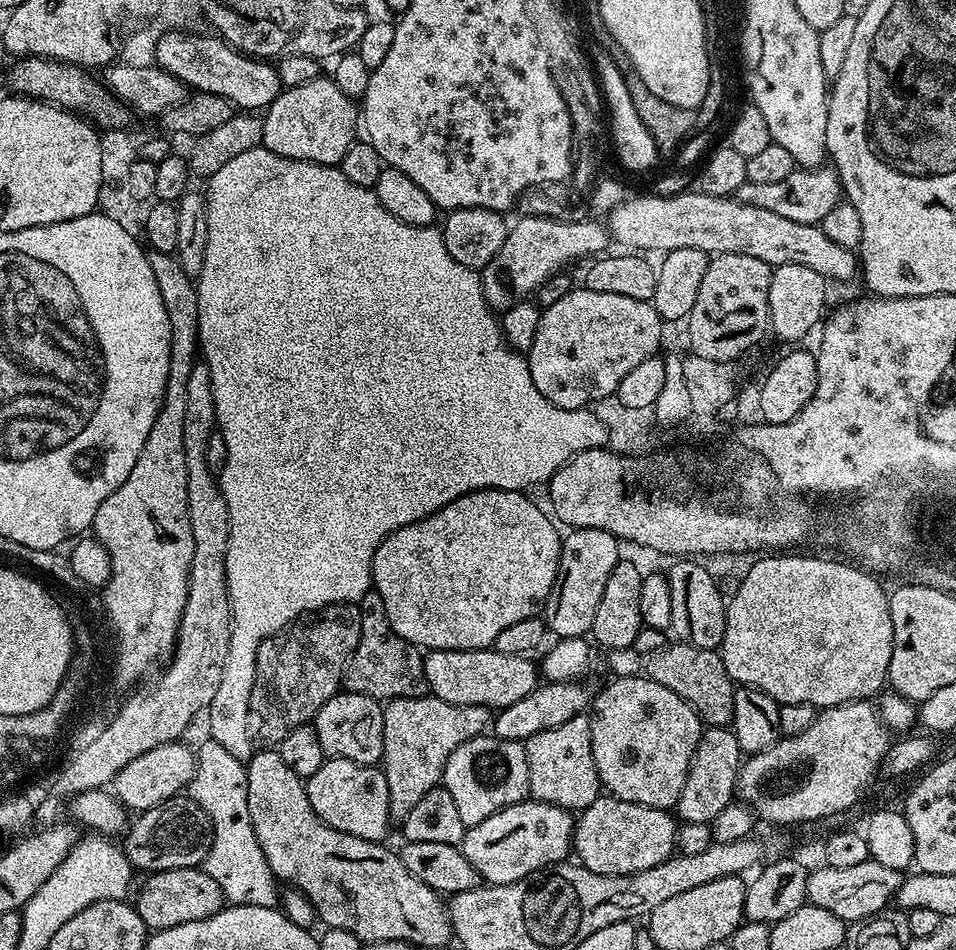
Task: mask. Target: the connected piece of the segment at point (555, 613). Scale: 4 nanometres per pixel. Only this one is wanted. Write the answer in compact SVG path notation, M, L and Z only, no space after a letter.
M574 528L560 542L560 561L556 581L548 602L542 609L546 628L553 637L561 640L579 640L587 637L594 626L594 613L602 602L602 590L606 590L606 578L610 570L622 559L621 541L601 528Z

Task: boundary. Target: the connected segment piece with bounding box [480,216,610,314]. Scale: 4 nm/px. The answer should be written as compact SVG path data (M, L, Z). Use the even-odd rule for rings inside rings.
M520 216L517 224L513 223L506 234L506 242L502 242L502 250L490 258L490 262L482 270L480 281L484 297L488 307L493 313L503 314L510 310L510 306L521 304L523 300L529 299L537 288L542 286L550 277L557 275L567 264L580 260L583 256L596 258L605 251L604 248L610 244L610 233L603 223L596 218L588 220L564 220L565 218L553 218L550 216Z

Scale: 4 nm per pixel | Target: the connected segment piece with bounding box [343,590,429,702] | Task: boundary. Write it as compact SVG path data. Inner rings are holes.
M375 590L366 593L359 600L358 607L362 630L358 646L344 668L343 687L347 691L366 694L381 702L429 695L424 669L425 653L399 636L394 626L390 626L390 618L386 618L386 606L379 594Z

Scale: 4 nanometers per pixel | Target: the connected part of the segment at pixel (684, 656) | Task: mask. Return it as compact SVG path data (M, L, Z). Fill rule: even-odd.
M668 642L647 657L646 675L649 680L658 682L658 686L666 686L666 690L674 690L678 698L685 700L699 714L705 725L731 725L737 685L730 678L726 666L720 659L704 660L704 656L706 656L705 649L693 644Z

